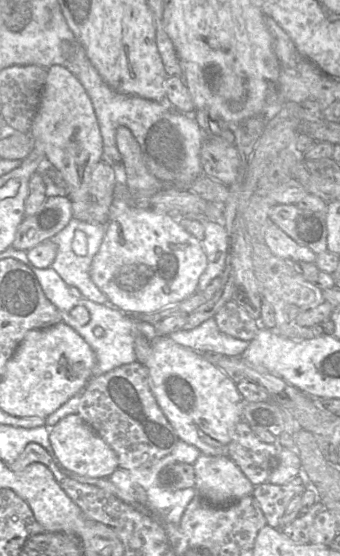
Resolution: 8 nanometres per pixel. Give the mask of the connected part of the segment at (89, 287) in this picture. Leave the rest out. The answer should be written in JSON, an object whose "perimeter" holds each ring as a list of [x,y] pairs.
{"perimeter":[[[73,218],[64,229],[50,238],[58,246],[56,258],[50,267],[68,286],[79,289],[83,297],[95,303],[110,305],[108,297],[95,285],[90,276],[93,257],[102,244],[106,227],[107,222],[105,224],[90,223]]]}

